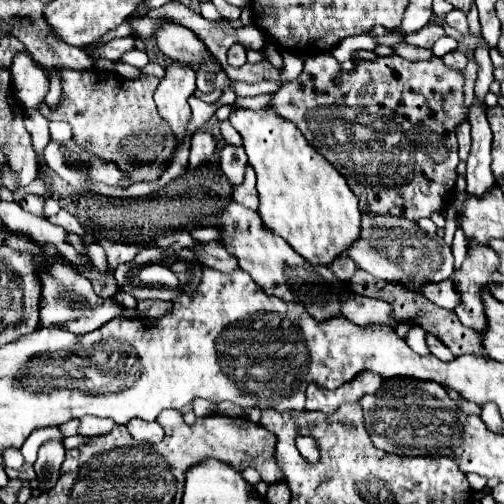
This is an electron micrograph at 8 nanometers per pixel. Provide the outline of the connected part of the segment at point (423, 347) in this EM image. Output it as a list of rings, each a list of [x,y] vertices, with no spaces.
[[[411,326],[405,334],[405,341],[413,352],[417,354],[429,354],[427,344],[425,344],[425,330],[420,326]]]

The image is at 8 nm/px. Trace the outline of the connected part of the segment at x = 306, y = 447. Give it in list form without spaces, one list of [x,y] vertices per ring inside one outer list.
[[[299,436],[297,438],[297,448],[299,448],[299,452],[305,460],[317,460],[317,456],[319,456],[319,448],[317,448],[315,440],[309,438],[309,436]]]

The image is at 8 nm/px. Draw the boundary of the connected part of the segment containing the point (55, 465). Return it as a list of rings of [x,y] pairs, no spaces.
[[[49,440],[39,448],[39,456],[35,460],[35,472],[41,490],[51,490],[59,480],[59,470],[65,460],[65,448],[59,440]]]

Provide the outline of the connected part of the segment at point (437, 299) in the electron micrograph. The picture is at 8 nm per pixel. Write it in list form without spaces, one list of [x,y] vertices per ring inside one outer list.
[[[443,280],[443,282],[425,282],[425,284],[421,284],[421,288],[417,292],[421,292],[421,296],[425,296],[433,304],[437,304],[441,308],[447,308],[447,310],[453,310],[459,304],[459,296],[453,290],[449,280]]]

